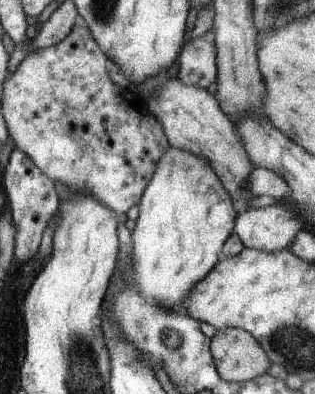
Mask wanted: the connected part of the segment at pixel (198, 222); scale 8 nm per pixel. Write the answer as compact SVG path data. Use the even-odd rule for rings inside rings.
M170 146L158 160L154 175L139 201L139 216L131 234L133 278L141 296L169 310L183 311L183 303L194 285L217 264L223 245L235 229L237 210L216 172L195 153Z

